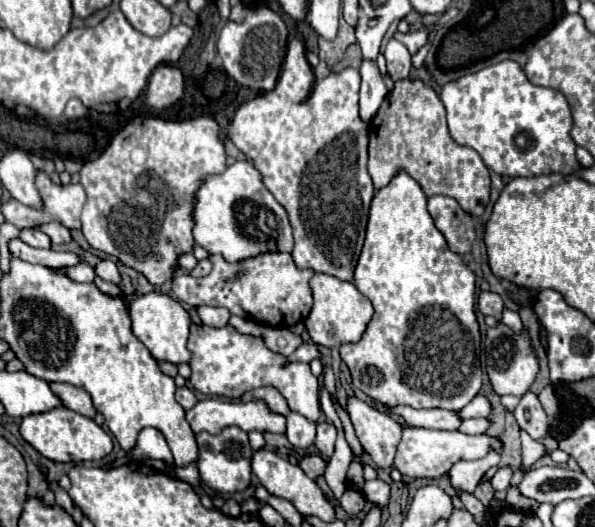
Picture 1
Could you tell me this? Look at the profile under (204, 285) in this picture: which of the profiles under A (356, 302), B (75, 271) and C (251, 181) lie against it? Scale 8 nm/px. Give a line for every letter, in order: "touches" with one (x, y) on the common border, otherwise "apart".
A: touches (311, 297)
B: apart
C: touches (250, 257)

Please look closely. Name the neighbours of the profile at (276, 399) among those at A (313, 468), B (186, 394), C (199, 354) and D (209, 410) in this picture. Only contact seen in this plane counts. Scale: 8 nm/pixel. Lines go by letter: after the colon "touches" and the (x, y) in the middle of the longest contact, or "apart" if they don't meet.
A: apart
B: apart
C: touches (274, 388)
D: touches (264, 404)

